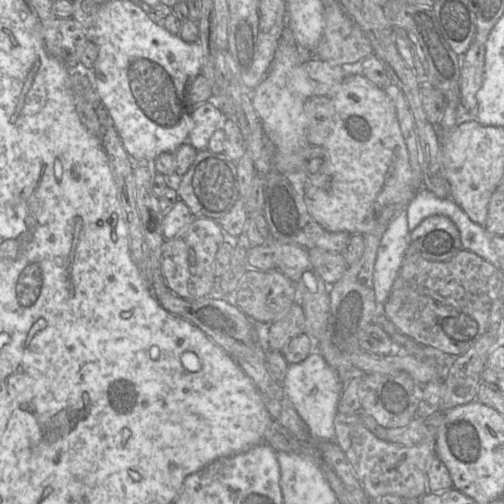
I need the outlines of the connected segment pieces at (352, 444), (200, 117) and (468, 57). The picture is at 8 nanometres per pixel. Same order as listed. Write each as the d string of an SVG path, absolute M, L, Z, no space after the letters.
M337 413L334 441L344 452L364 492L371 500L396 495L404 500L421 499L428 493L427 472L436 457L435 438L414 446L389 443L373 435L359 415Z
M206 102L194 108L194 127L189 134L189 144L197 151L207 149L212 134L221 126L226 116L213 102Z
M475 32L469 49L461 59L461 106L466 111L477 110L477 93L484 80L486 42Z

